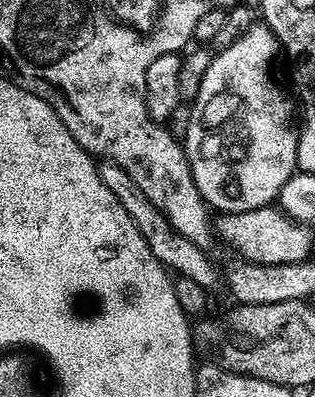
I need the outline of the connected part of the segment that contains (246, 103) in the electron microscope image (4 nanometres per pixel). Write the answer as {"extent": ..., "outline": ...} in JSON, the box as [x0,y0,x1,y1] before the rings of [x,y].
{"extent":[185,25,299,213],"outline":[[[252,25],[229,49],[218,52],[212,58],[208,71],[200,83],[199,92],[190,104],[191,120],[187,123],[187,139],[185,138],[185,150],[187,160],[193,173],[193,181],[199,190],[199,196],[206,201],[208,208],[219,213],[234,213],[236,211],[252,211],[258,207],[265,207],[274,204],[279,197],[281,185],[289,181],[289,177],[295,174],[299,162],[299,131],[297,130],[297,115],[291,112],[291,103],[283,96],[281,88],[275,84],[275,79],[271,76],[271,62],[275,59],[275,54],[280,54],[281,48],[279,40],[276,39],[271,28],[266,25]]]}

